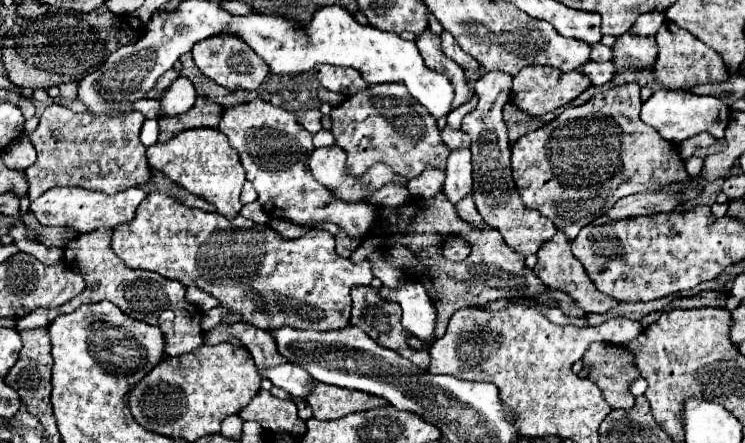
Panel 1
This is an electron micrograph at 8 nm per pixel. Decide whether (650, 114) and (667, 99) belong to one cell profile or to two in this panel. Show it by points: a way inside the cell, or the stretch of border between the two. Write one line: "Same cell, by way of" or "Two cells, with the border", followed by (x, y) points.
Same cell, by way of (660, 109)

